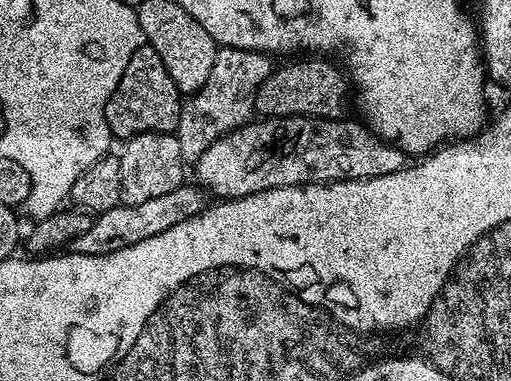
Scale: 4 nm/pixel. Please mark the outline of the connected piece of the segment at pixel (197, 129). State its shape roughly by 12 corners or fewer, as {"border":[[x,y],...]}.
{"border":[[218,47],[181,105],[186,162],[254,119],[272,55]]}

